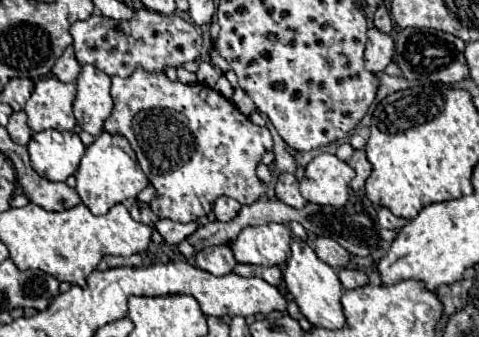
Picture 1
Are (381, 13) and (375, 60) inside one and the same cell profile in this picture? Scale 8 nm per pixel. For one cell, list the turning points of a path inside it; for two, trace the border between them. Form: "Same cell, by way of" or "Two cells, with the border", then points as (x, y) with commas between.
Two cells, with the border (371, 24), (378, 28), (379, 31), (394, 34)

